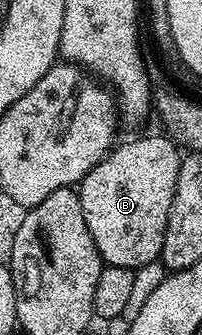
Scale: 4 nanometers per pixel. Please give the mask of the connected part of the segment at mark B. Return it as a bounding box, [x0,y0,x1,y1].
[77,134,181,269]

